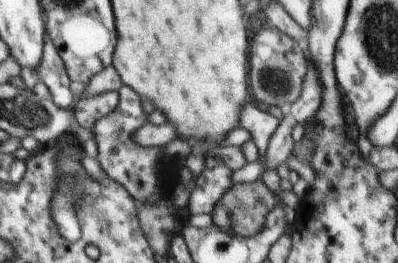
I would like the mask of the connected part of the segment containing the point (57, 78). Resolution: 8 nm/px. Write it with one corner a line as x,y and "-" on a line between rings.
46,35
37,74
40,77
40,82
43,82
49,88
53,97
52,101
59,109
69,109
69,111
74,109
77,97
73,96
71,89
69,89
70,79
55,45
49,39
49,35

